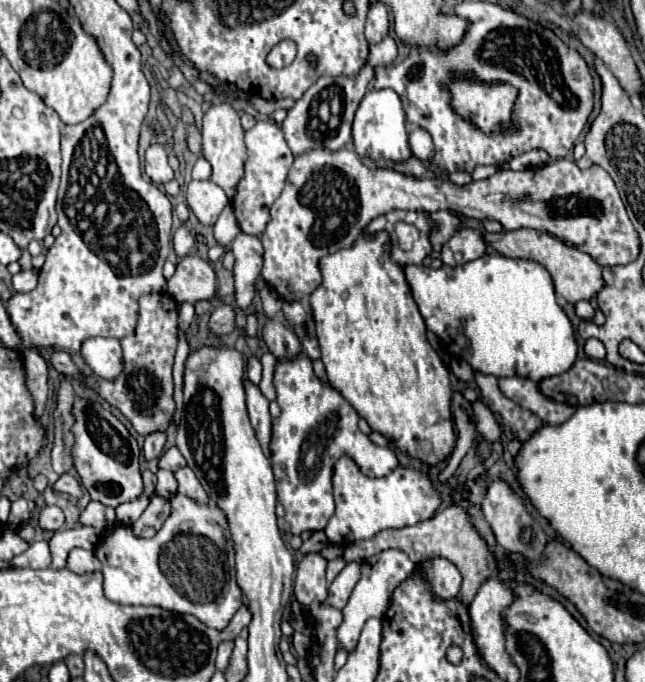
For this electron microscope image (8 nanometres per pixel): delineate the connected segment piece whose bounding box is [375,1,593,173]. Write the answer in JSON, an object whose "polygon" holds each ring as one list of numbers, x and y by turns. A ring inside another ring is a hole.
{"polygon":[[465,1,455,5,453,13,471,21,465,39,457,47,447,53,411,47,403,63,375,67,375,89,391,87,397,91,407,121,431,133,435,145,431,169,471,173,475,165,495,165,531,149,543,149,551,159,565,157,593,113,593,77,585,59,581,55,571,57,569,47,551,29,497,3],[465,75,475,75,481,81,511,83,519,89,513,129,487,135,451,111,445,85,451,77]]}

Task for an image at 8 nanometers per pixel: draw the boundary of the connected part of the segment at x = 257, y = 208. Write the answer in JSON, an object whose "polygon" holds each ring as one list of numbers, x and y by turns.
{"polygon":[[257,121,255,127,245,131,245,147,247,159,243,165,243,177,239,179,231,205,241,231,247,235,261,235,269,221,269,207,283,191,287,173,293,165,293,153,287,149,287,141,283,141,281,127,271,121]]}

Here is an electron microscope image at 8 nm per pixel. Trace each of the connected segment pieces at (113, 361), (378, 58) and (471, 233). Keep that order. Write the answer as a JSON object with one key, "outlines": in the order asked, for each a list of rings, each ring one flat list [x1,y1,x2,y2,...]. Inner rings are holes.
{"outlines":[[[89,337,81,345,81,355,89,369,105,379,115,379,123,369,121,345,115,337]],[[385,37,381,43,369,47,369,65,389,65,397,57,397,43,393,37]],[[461,227,455,231,455,235,443,245,443,263,447,265,457,265,463,263,461,255,465,261,473,261,485,255,487,241,479,229,473,227]]]}

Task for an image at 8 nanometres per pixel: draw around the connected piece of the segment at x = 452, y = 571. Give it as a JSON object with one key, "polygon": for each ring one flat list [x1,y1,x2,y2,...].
{"polygon":[[437,557,437,559,425,561,423,567,427,569,431,587,437,593,439,599,451,599,451,597,455,597,459,593,459,589,461,589,461,573,451,561]]}

